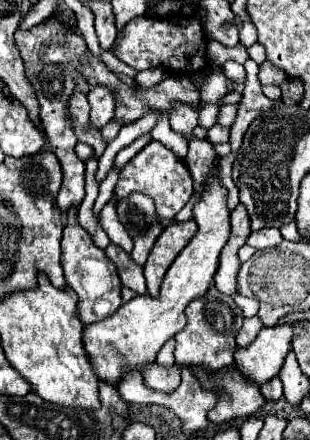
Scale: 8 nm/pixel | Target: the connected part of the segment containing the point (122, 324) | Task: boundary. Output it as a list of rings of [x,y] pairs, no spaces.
[[[216,168],[214,176],[208,180],[208,188],[202,192],[202,200],[194,206],[194,220],[198,224],[198,232],[168,268],[158,298],[136,296],[130,302],[124,302],[116,314],[84,328],[84,350],[96,376],[106,384],[116,388],[122,382],[124,374],[134,370],[142,372],[144,366],[152,364],[164,342],[186,326],[184,308],[210,288],[210,280],[218,270],[218,256],[230,236],[226,190],[216,178]]]

